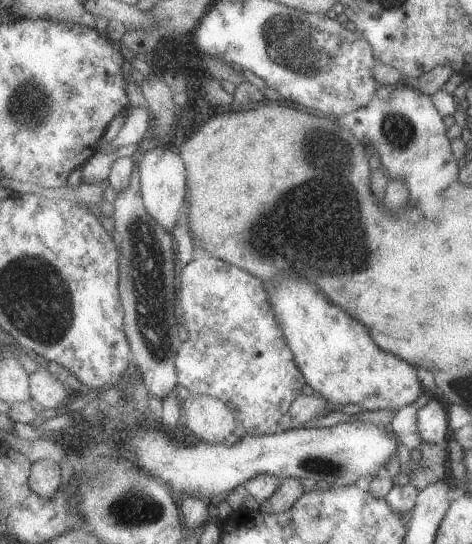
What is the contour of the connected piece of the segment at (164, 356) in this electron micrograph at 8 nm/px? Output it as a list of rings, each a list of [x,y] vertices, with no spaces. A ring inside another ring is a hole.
[[[140,164],[135,165],[133,174],[133,184],[129,190],[120,192],[114,202],[114,220],[116,229],[113,236],[117,238],[117,244],[121,248],[121,292],[126,310],[126,328],[129,340],[132,342],[136,368],[141,371],[143,381],[151,394],[155,394],[162,401],[177,390],[180,384],[180,374],[178,370],[178,358],[181,348],[186,343],[184,322],[181,318],[179,298],[179,288],[177,288],[177,243],[173,234],[163,226],[147,208],[143,194],[142,172]]]

